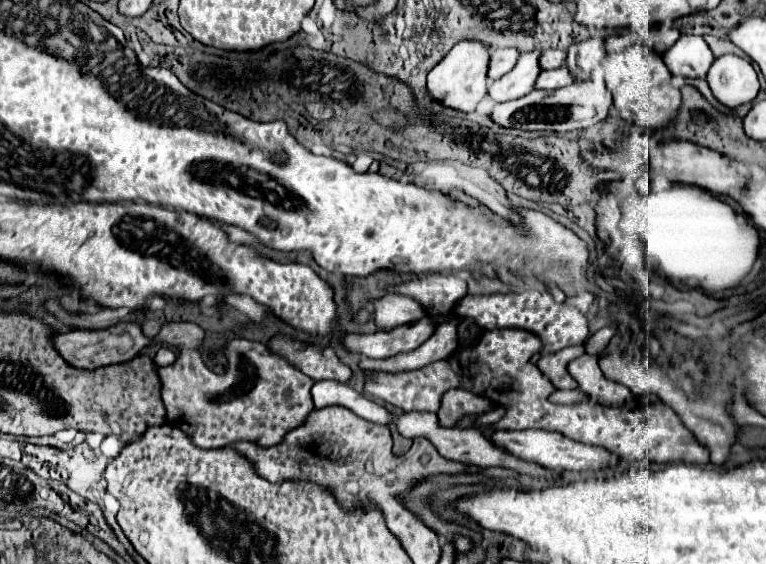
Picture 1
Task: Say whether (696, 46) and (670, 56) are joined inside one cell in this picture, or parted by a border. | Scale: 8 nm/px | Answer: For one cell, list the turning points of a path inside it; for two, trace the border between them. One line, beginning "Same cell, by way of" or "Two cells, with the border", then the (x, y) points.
Same cell, by way of (683, 53)

